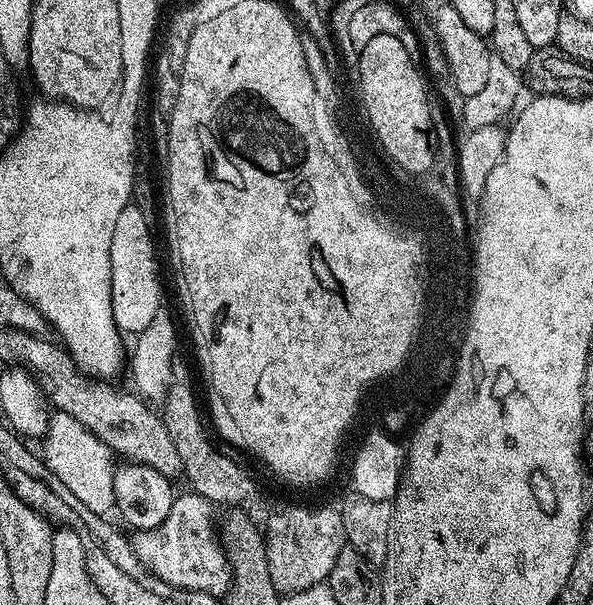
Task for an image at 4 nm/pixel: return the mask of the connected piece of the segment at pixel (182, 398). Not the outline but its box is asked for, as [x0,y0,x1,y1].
[160,369,256,508]

